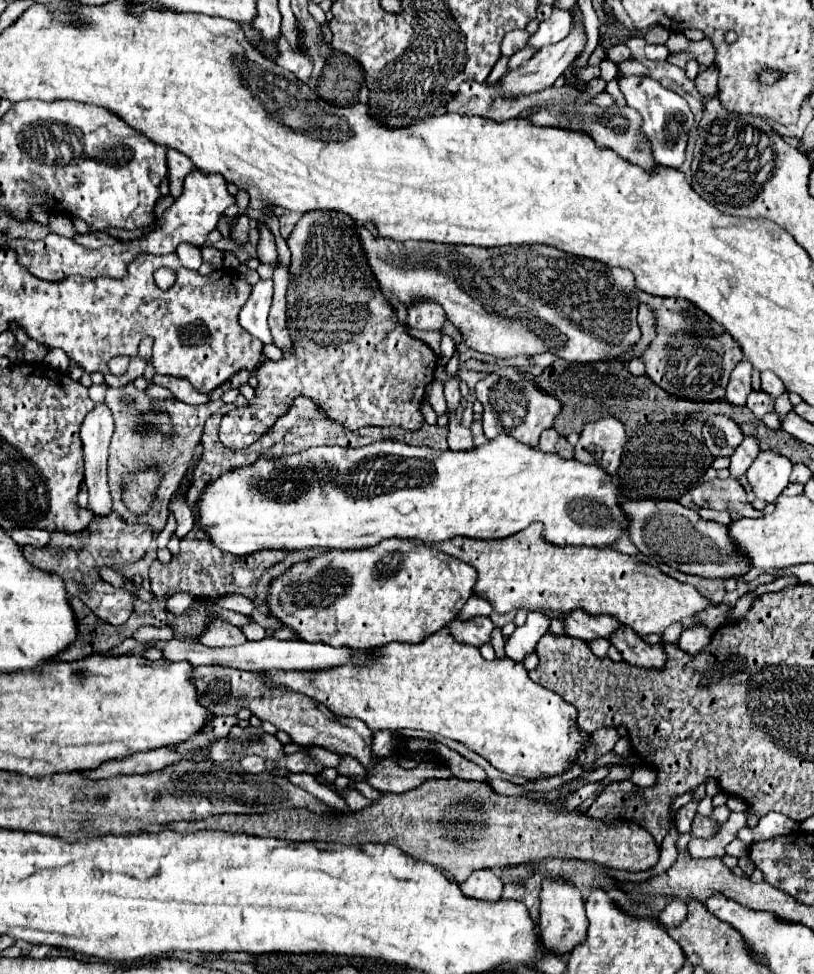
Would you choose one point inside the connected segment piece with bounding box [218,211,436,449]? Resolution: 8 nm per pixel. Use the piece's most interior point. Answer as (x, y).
(350, 355)

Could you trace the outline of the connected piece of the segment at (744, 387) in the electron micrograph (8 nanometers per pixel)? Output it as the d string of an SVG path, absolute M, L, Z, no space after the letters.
M744 359L742 363L738 363L738 367L734 367L728 389L726 389L726 401L730 405L746 405L748 393L750 393L750 375L752 375L752 365Z

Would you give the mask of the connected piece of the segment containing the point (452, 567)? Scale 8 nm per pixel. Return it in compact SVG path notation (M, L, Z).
M394 537L366 551L328 551L292 565L284 575L270 581L266 605L270 607L270 615L302 641L368 651L392 641L420 643L454 621L472 595L474 579L476 575L470 565L458 563L458 559L450 559L450 555L424 543L412 545L406 539Z

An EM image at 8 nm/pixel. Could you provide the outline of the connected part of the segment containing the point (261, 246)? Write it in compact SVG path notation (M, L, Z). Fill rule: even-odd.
M258 223L260 227L260 241L256 247L256 257L260 263L268 263L272 267L278 265L278 253L276 253L276 245L274 245L274 235L270 233L270 229L264 223Z

